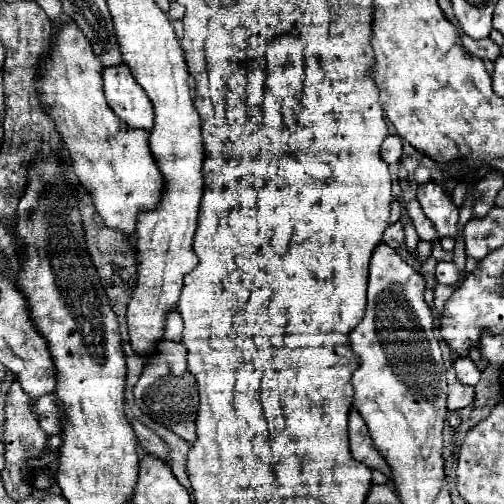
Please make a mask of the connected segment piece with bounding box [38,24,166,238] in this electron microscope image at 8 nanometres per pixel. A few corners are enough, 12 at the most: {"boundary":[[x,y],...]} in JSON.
{"boundary":[[76,24],[38,94],[74,174],[126,238],[166,188],[150,132],[110,110]]}

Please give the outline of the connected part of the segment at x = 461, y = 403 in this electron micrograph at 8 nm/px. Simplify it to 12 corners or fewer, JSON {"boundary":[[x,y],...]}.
{"boundary":[[452,366],[448,374],[448,410],[466,408],[474,388],[462,384]]}

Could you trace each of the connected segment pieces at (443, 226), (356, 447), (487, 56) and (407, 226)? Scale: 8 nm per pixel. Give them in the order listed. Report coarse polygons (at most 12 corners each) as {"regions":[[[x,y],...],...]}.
{"regions":[[[440,184],[416,194],[438,238],[458,236],[458,208]],[[350,412],[348,440],[354,460],[372,470],[390,470],[376,452],[366,424]],[[462,34],[462,44],[480,60],[494,60],[500,46],[490,38],[472,40]],[[402,196],[400,204],[400,224],[404,226],[405,243],[412,252],[419,242],[414,224],[402,204]]]}

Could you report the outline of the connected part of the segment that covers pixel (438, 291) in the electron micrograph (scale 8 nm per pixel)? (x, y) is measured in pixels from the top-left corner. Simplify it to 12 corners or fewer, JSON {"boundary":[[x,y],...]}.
{"boundary":[[462,280],[454,286],[436,284],[434,306],[442,315],[447,300]]}

